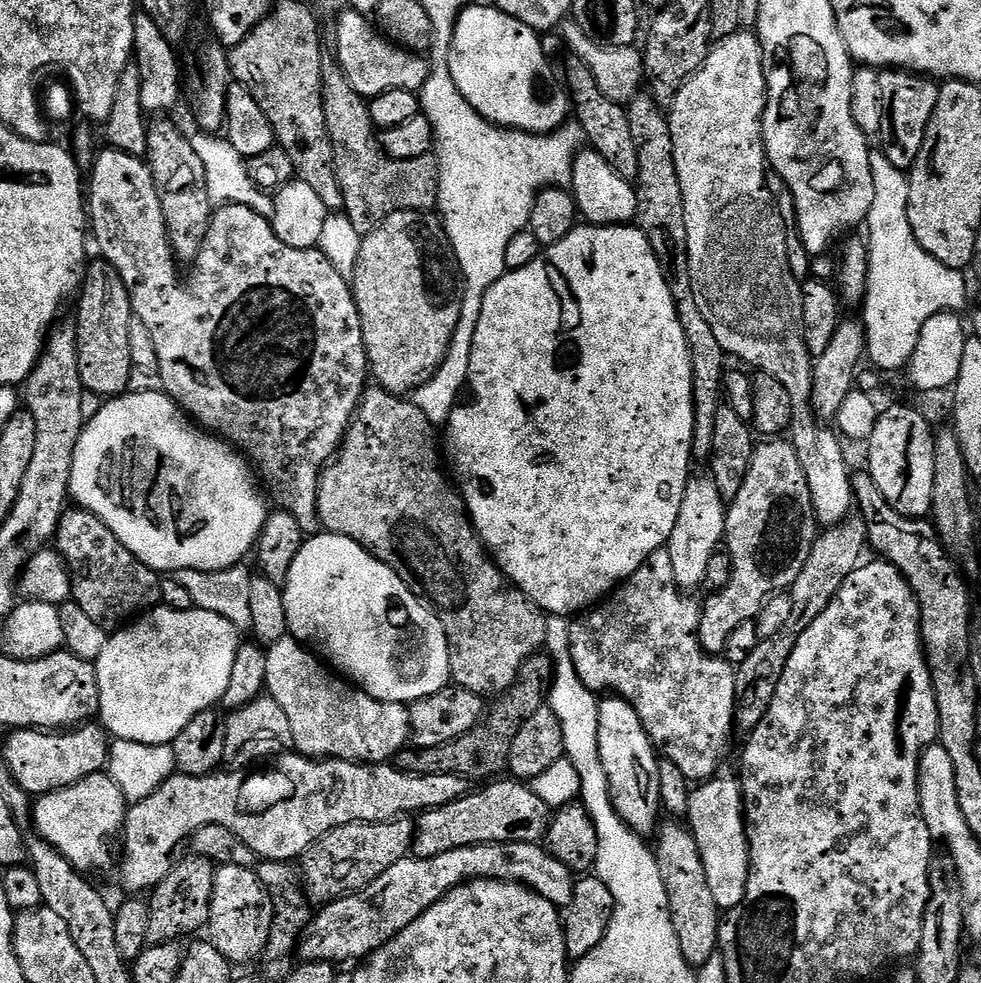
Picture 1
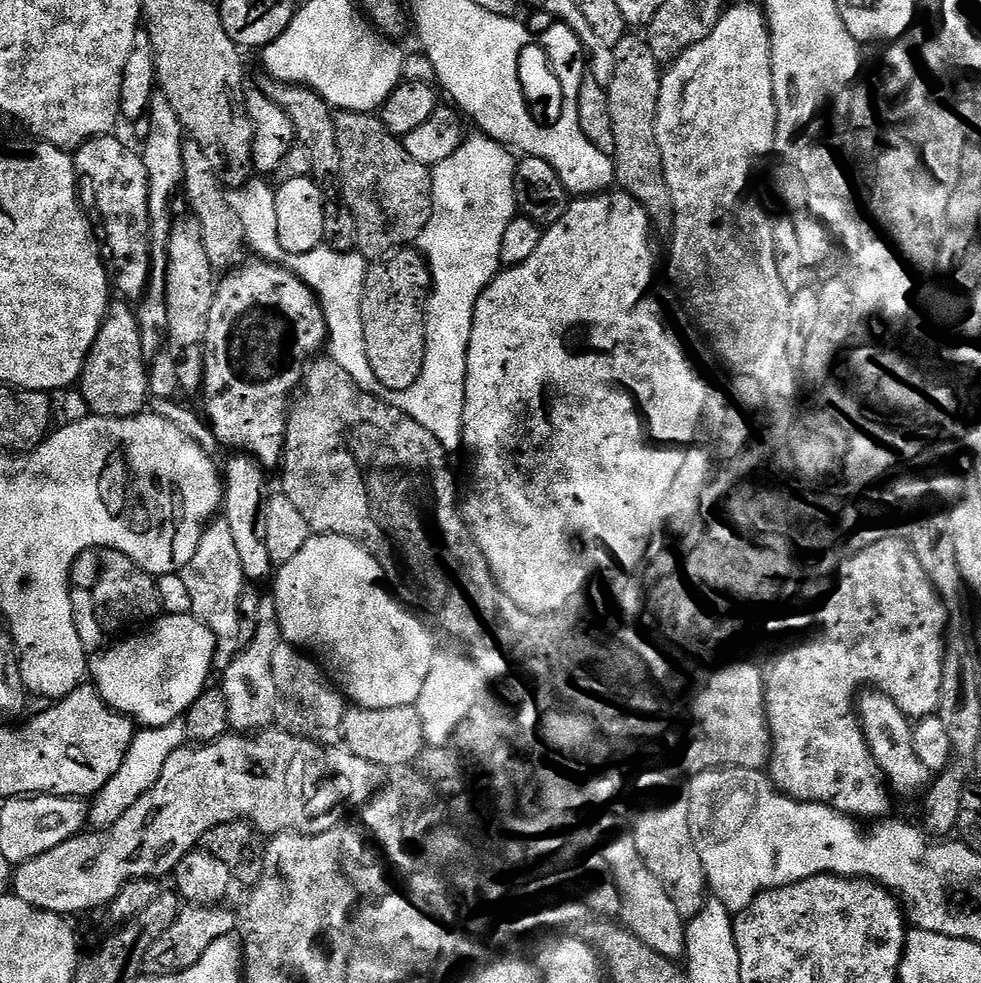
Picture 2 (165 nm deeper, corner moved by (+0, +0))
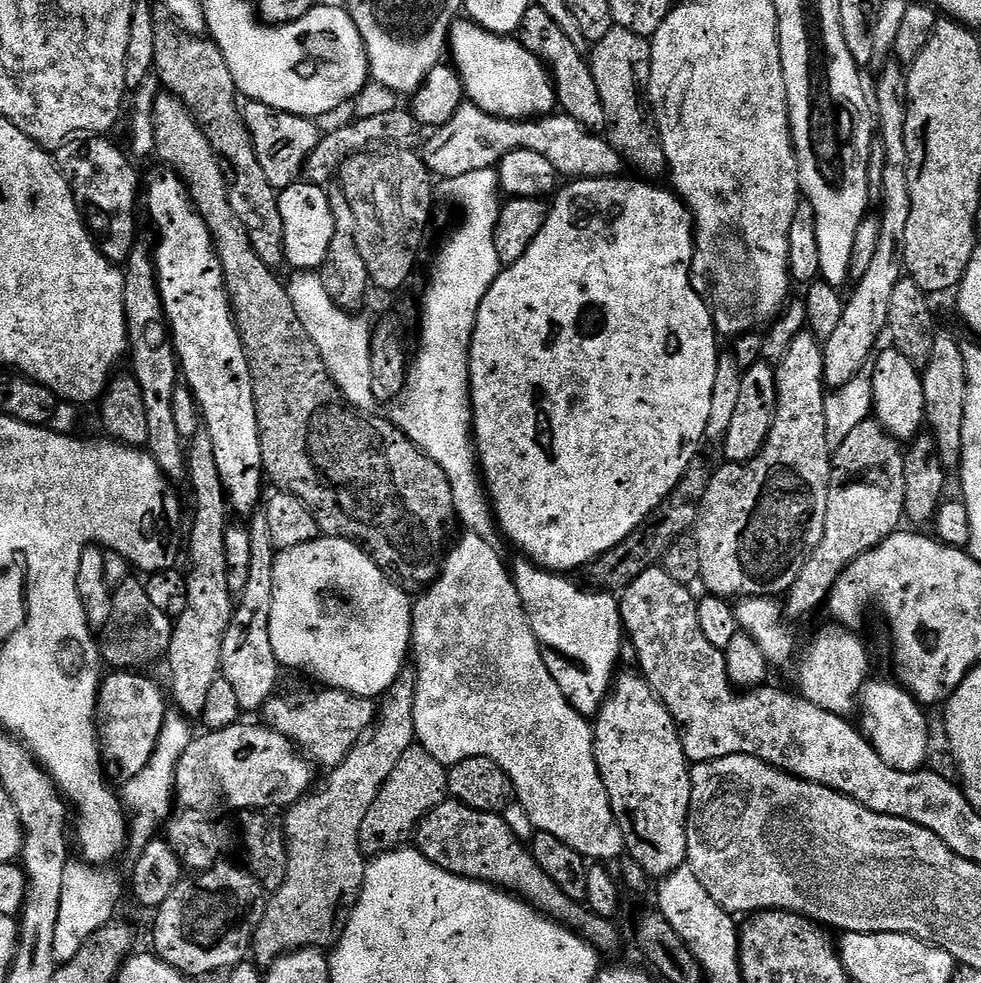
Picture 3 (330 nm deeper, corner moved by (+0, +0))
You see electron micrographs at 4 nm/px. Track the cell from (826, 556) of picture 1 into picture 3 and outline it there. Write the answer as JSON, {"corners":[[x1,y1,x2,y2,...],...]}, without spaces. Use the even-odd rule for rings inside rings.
{"corners":[[874,418,854,426,854,430,846,437,842,446,835,448,832,454,832,473,828,483,828,497,826,498,826,522,820,544,804,557,798,578,789,586,782,608,785,613,792,616,806,616,816,607,823,605,828,599,836,580,866,550,878,546,901,527,904,520,904,482,902,479,902,466,904,454,901,441,895,440,886,429]]}

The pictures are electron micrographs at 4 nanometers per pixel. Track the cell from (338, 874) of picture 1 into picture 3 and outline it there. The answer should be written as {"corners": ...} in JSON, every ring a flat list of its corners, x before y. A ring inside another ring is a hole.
{"corners":[[413,746,398,758,398,766,390,770,390,778,378,790,378,798,366,810,366,818,362,818,362,830,360,831,360,850,365,857,375,858,383,852,390,852,393,848,399,848,404,840,413,835,420,819,430,810,434,810,445,800,448,794,448,768,438,762,424,748]]}

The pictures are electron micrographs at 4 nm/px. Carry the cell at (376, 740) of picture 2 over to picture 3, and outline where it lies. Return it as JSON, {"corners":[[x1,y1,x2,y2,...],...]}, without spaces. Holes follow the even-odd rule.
{"corners":[[324,686,319,690,321,692,316,692,313,696,306,697,305,700,291,700,290,697,283,696,283,694,273,696,272,699,264,703,262,720,267,727,273,728,275,732,291,740,307,759,317,765,325,764,325,769,331,770,337,768,348,757,349,750,355,744,359,744,365,733,377,723,378,704,375,699,366,696,355,696,337,688]]}

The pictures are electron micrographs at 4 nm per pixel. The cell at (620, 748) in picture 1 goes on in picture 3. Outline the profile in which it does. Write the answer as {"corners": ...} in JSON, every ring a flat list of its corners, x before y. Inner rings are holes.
{"corners":[[520,558,516,565,513,563,510,571,534,638,540,644,540,653,546,662,546,670,550,670,550,678,558,682,558,690,562,690,566,702,570,702,574,710,578,710,586,717,595,717,611,692,612,681,618,672,616,663,620,660,620,636,622,640,619,599,610,592,593,590,588,586,579,588,572,581,571,575,547,572,545,568,539,568,527,558]]}

